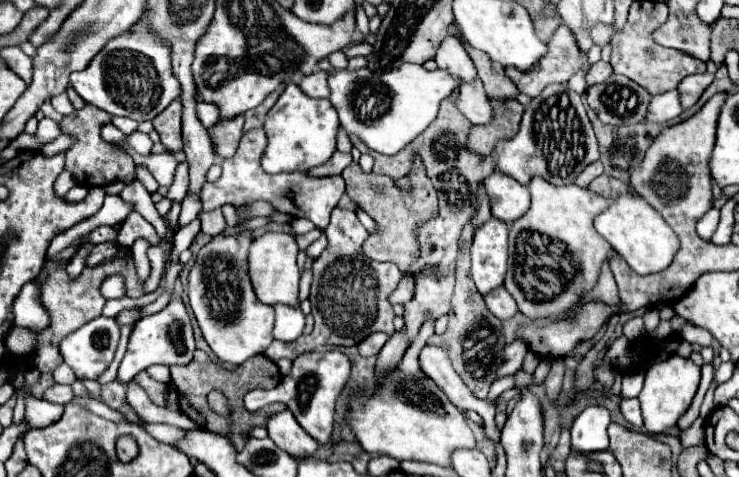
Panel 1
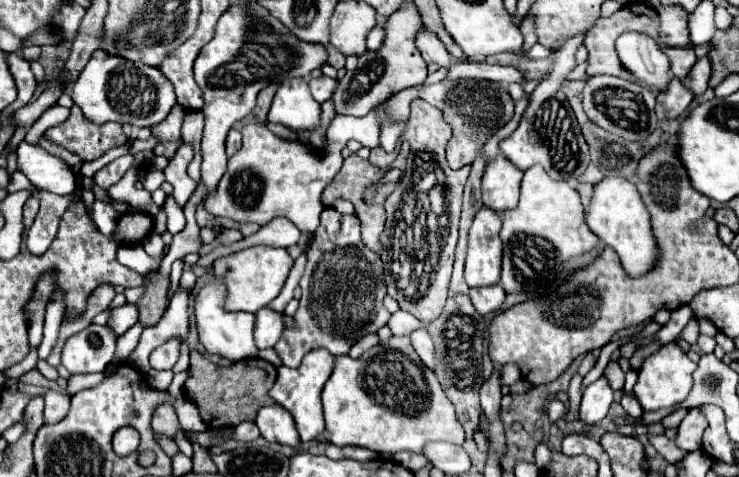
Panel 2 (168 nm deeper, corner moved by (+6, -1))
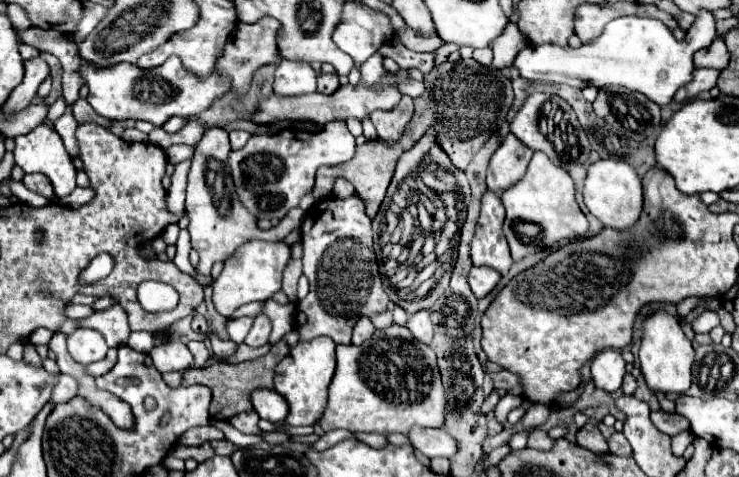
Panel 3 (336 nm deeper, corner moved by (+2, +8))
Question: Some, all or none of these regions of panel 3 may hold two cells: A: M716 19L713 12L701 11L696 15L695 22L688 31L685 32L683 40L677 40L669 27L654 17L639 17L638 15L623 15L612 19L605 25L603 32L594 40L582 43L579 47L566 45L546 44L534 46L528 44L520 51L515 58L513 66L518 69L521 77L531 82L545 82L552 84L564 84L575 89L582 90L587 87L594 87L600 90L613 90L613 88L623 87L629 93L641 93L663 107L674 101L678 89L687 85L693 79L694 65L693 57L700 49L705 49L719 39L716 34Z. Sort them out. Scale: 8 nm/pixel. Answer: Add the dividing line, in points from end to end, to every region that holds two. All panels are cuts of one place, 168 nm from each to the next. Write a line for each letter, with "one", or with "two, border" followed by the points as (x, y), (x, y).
A: one

